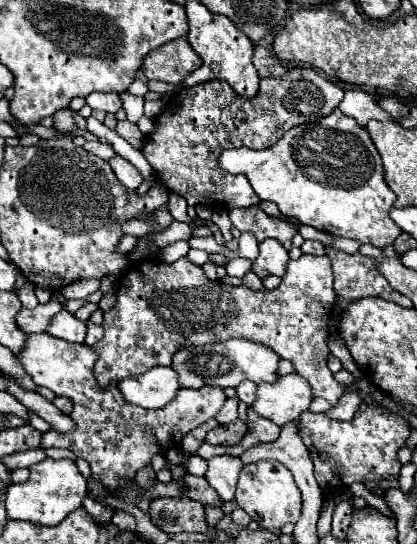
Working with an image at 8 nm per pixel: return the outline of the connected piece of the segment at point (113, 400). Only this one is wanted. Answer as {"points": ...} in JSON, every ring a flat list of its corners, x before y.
{"points":[[38,333,38,335,28,335,26,347,24,351,20,351,18,359,22,361,24,369,32,375,34,383,38,387,48,387,52,389,56,395,68,397,73,401,74,406,70,417,76,423,74,429,70,433,54,433,48,431,42,435,42,443,40,449,50,449,50,447,64,447,74,451,76,457,82,457,84,461,88,461,88,465,92,467,92,477,104,485,106,491,116,491,120,487,124,487,128,481,134,479,136,471,140,471,142,467,150,465,152,455,166,455,168,449,178,449,182,443,182,437,196,429,198,425,206,423,208,419,216,417,216,413,222,409,224,401,228,399,224,395,222,387,210,387,204,385,200,389,182,389,182,393,178,393,178,397,166,407,166,409,144,409,138,405,130,405,126,403,126,399,122,397,118,383,110,383,108,387,100,387,96,377,94,377,94,363,98,361,98,353,88,347,86,343,68,343,64,339,56,339,50,337,48,333]]}

